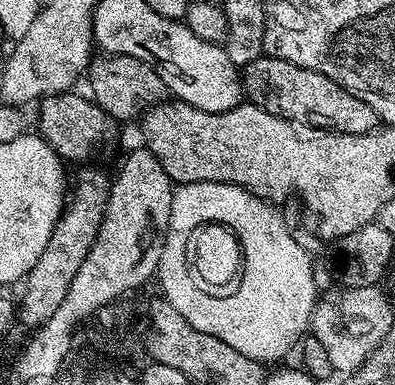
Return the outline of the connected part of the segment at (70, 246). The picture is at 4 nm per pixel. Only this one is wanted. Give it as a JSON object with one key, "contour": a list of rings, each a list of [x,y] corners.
{"contour":[[[87,173],[76,185],[74,182],[73,197],[75,193],[75,202],[72,205],[70,202],[66,206],[62,217],[55,225],[55,230],[45,247],[45,251],[41,251],[41,259],[37,259],[37,263],[33,263],[33,267],[27,272],[25,278],[27,290],[23,293],[23,306],[21,303],[17,309],[17,315],[20,320],[42,323],[50,319],[53,311],[57,311],[57,307],[61,307],[61,299],[65,299],[65,291],[69,291],[69,283],[73,283],[73,275],[77,275],[77,267],[81,267],[81,263],[85,263],[85,255],[89,255],[89,251],[93,247],[95,236],[103,222],[103,210],[107,204],[108,192],[108,178],[94,177],[93,174]]]}

